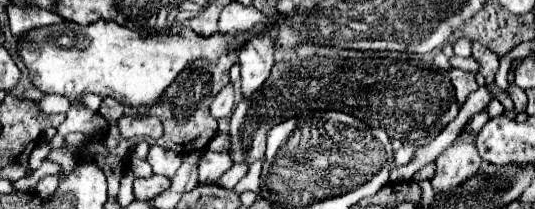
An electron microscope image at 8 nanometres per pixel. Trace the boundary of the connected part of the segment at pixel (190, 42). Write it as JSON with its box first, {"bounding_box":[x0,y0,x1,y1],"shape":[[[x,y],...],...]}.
{"bounding_box":[17,20,241,148],"shape":[[[97,20],[87,26],[75,22],[59,22],[43,28],[33,28],[17,38],[17,54],[29,70],[31,84],[45,94],[59,94],[71,102],[63,124],[57,128],[57,136],[51,140],[53,148],[65,146],[63,140],[69,132],[83,132],[85,108],[81,106],[81,98],[85,94],[91,92],[99,94],[101,98],[111,96],[127,106],[149,106],[165,92],[165,88],[191,60],[215,60],[217,56],[221,56],[221,52],[241,48],[239,36],[223,38],[218,33],[209,38],[199,38],[189,30],[185,30],[181,36],[143,35],[151,35],[151,32],[131,32],[129,28],[115,22]]]}

